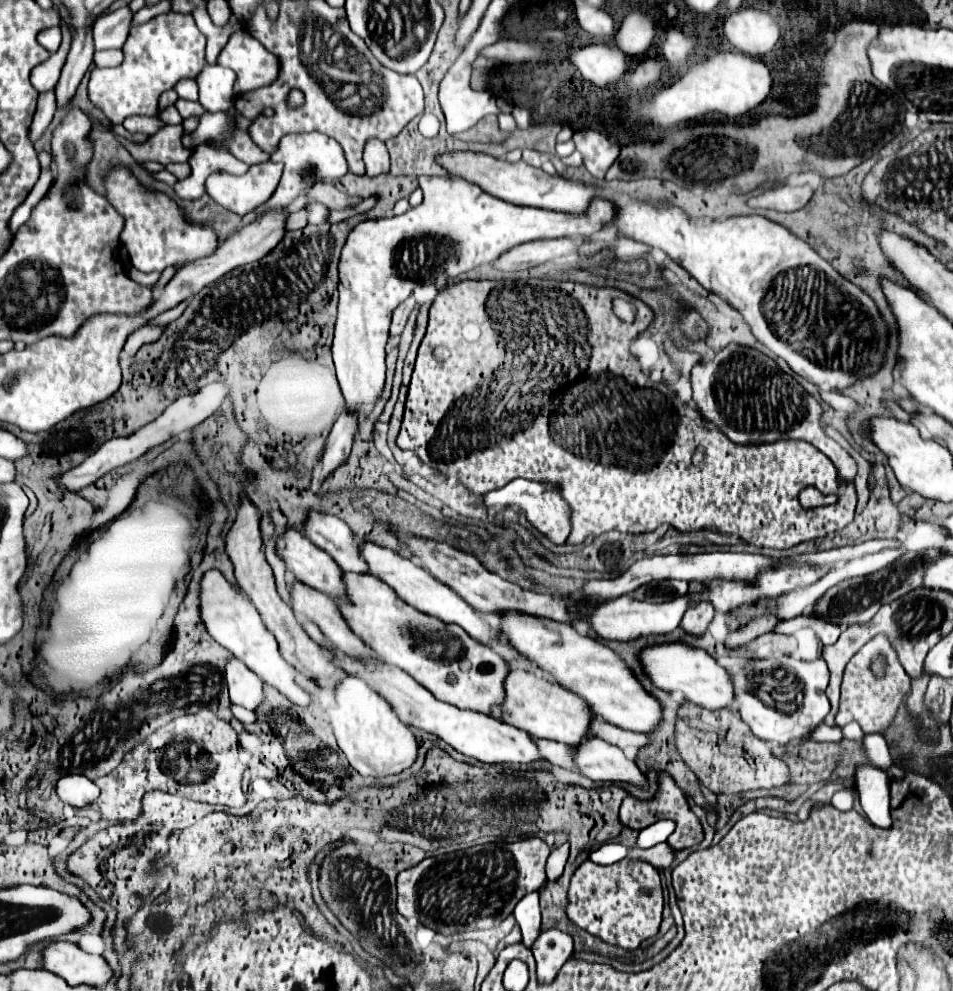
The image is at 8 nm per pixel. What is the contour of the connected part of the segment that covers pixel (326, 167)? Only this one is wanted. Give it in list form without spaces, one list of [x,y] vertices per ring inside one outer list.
[[[320,132],[288,134],[288,136],[284,136],[280,148],[272,154],[272,160],[284,164],[282,180],[280,180],[276,192],[272,194],[272,198],[270,198],[264,206],[256,208],[254,212],[250,212],[250,214],[246,214],[246,216],[242,218],[238,230],[244,228],[246,224],[254,222],[260,214],[264,214],[264,212],[268,212],[268,210],[274,210],[274,208],[280,210],[280,208],[288,206],[290,202],[294,202],[294,200],[302,194],[302,190],[310,188],[318,178],[322,178],[322,180],[338,180],[338,178],[342,178],[342,176],[348,174],[348,164],[346,164],[346,158],[344,158],[344,152],[342,152],[340,144],[338,144],[336,140],[332,140],[330,136],[320,134]]]

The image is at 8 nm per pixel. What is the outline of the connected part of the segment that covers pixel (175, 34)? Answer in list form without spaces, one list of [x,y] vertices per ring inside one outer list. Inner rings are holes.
[[[168,12],[130,30],[124,44],[124,62],[116,68],[94,68],[88,96],[112,124],[122,124],[132,114],[158,114],[158,98],[182,78],[196,78],[204,68],[206,36],[198,30],[192,14]]]

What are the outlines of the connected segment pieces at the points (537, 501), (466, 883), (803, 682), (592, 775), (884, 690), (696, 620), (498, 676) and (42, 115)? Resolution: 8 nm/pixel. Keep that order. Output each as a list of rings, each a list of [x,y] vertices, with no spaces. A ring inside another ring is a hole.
[[[516,478],[512,482],[508,482],[504,488],[500,490],[492,490],[488,494],[482,496],[482,500],[478,502],[478,506],[482,508],[494,508],[494,506],[518,506],[526,520],[538,530],[542,532],[546,538],[550,538],[552,544],[556,546],[562,546],[568,538],[568,532],[570,532],[570,524],[568,524],[568,506],[564,504],[564,500],[560,500],[560,494],[554,490],[554,488],[548,488],[540,482],[530,482],[530,480],[524,480],[524,478]]]
[[[526,838],[526,840],[520,840],[520,842],[512,842],[512,844],[506,844],[506,842],[498,842],[498,844],[482,844],[482,846],[474,846],[474,848],[468,848],[468,850],[460,850],[458,852],[450,852],[450,854],[440,854],[440,856],[430,856],[426,860],[422,860],[420,864],[416,864],[414,868],[408,868],[404,872],[400,872],[398,876],[398,912],[404,916],[404,918],[418,918],[418,922],[426,928],[432,928],[434,932],[440,932],[444,936],[452,936],[456,932],[464,932],[464,930],[472,930],[472,928],[492,928],[498,920],[498,916],[502,916],[502,920],[506,920],[506,916],[512,914],[516,902],[530,894],[530,892],[536,892],[540,890],[544,884],[546,884],[546,860],[550,856],[550,848],[544,840],[540,838]]]
[[[794,658],[756,660],[748,680],[748,690],[736,688],[736,702],[740,702],[742,720],[760,740],[768,740],[778,746],[804,742],[830,712],[830,700],[826,696],[828,668],[822,658],[814,662],[802,662]]]
[[[596,738],[592,740],[592,744],[584,744],[584,748],[574,750],[576,764],[586,778],[604,784],[626,782],[640,790],[648,790],[648,778],[632,760],[624,756],[624,752],[618,746],[612,746],[602,738]]]
[[[884,634],[874,636],[868,644],[864,644],[852,656],[852,660],[846,666],[844,680],[842,680],[840,708],[838,708],[838,714],[836,714],[836,724],[844,726],[844,724],[856,720],[866,734],[882,732],[882,728],[886,728],[892,722],[892,718],[894,718],[894,714],[896,714],[896,710],[900,706],[900,700],[902,700],[904,692],[906,692],[906,678],[910,678],[910,676],[902,668],[892,642]],[[874,654],[886,654],[888,656],[888,672],[886,672],[886,678],[882,678],[882,680],[874,678],[874,674],[870,670],[870,662],[872,662]]]
[[[698,604],[696,608],[692,608],[692,612],[686,612],[680,628],[690,634],[692,638],[702,638],[710,626],[714,618],[712,606],[710,604]]]
[[[346,576],[348,602],[340,604],[350,628],[376,650],[376,654],[408,672],[438,700],[462,710],[472,710],[492,716],[492,706],[502,706],[506,700],[506,676],[510,666],[488,646],[472,640],[460,626],[444,624],[404,602],[388,584],[374,576]]]
[[[52,92],[40,94],[38,96],[38,108],[36,108],[30,132],[28,132],[28,138],[30,138],[32,144],[36,140],[40,140],[40,136],[44,134],[44,130],[50,126],[52,118],[54,118],[54,112],[56,112],[56,100],[52,100]]]

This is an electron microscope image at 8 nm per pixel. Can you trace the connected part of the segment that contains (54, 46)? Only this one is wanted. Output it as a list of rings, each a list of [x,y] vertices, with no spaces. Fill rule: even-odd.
[[[46,28],[46,30],[42,30],[38,34],[37,40],[48,52],[56,52],[60,48],[60,42],[62,42],[60,28]]]

